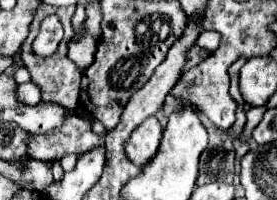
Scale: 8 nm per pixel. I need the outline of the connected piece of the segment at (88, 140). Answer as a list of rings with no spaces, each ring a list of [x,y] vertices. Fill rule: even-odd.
[[[67,115],[63,125],[49,129],[45,133],[29,133],[27,155],[41,161],[59,161],[61,157],[81,151],[89,151],[89,147],[101,145],[101,137],[91,131],[91,121],[87,117]]]

